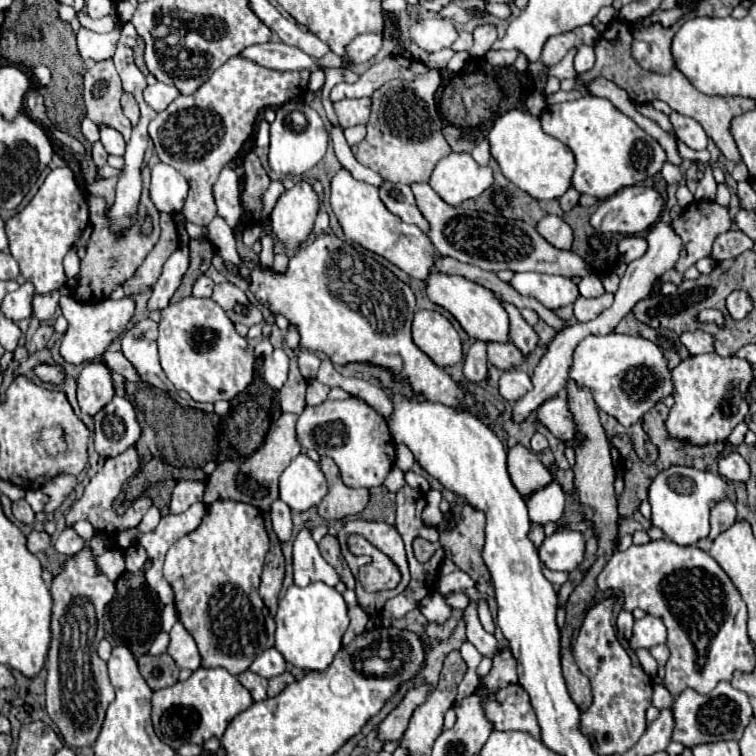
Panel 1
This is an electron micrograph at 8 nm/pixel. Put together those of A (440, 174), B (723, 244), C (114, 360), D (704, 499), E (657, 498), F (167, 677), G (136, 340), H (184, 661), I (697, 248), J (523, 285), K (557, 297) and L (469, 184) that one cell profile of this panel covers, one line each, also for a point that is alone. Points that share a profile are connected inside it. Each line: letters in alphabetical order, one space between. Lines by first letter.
A L
B
C
D E
F
G
H
I
J K

